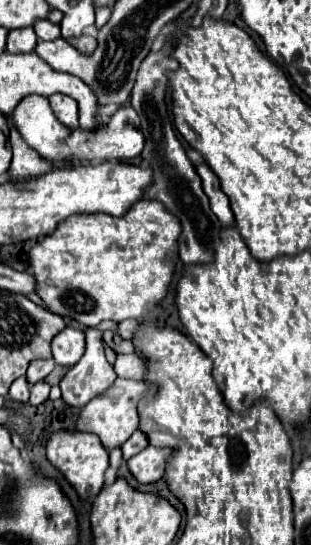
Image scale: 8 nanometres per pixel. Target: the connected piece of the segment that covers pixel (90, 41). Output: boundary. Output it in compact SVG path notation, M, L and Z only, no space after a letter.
M82 33L80 37L72 37L68 43L80 49L82 53L92 53L92 49L96 47L96 37L92 33Z

